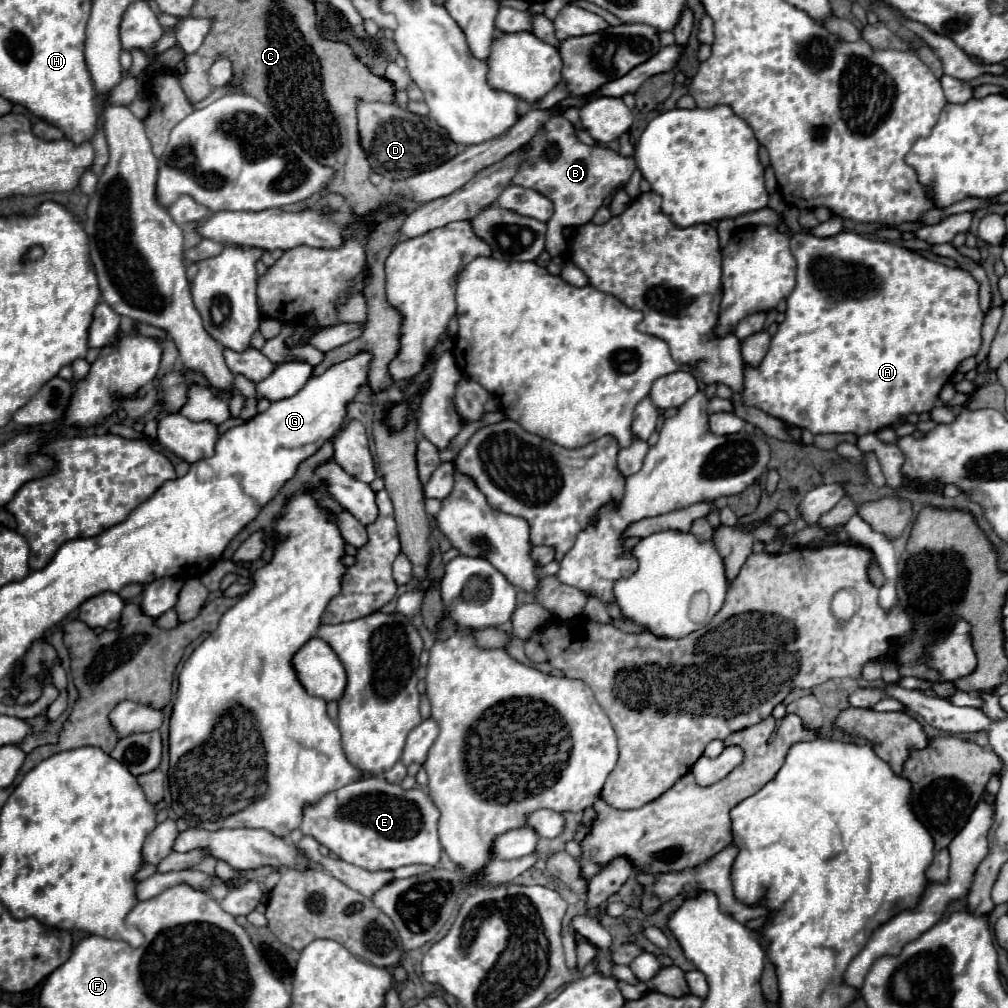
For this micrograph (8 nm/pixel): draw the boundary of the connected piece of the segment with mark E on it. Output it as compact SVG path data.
M368 778L352 782L328 792L318 804L308 806L300 830L316 838L338 858L364 870L396 870L408 864L436 866L442 846L438 842L436 820L438 810L422 788L402 790L384 778Z

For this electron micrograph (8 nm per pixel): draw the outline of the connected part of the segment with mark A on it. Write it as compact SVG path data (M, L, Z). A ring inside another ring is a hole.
M840 232L830 238L818 238L812 234L792 234L790 236L790 250L796 258L798 272L796 272L796 288L786 300L786 320L778 326L776 336L770 342L770 350L764 356L758 368L746 366L746 386L742 394L734 394L738 402L756 406L770 416L786 420L798 428L808 428L812 434L826 434L826 432L852 432L856 436L878 432L890 424L900 424L902 416L906 414L920 414L930 412L934 408L934 400L938 398L942 386L954 376L958 364L974 356L980 350L980 328L984 320L984 312L978 304L978 282L972 278L968 270L950 268L940 262L928 260L918 256L902 246L882 242L882 240L868 240L854 232Z

